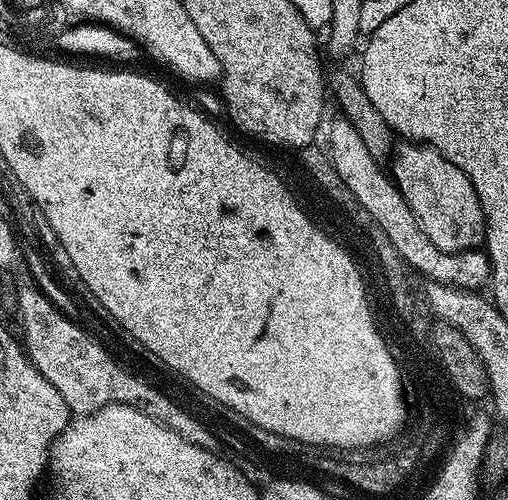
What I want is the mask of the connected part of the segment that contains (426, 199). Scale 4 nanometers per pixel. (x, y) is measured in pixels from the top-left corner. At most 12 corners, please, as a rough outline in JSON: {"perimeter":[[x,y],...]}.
{"perimeter":[[401,144],[390,175],[440,252],[479,249],[484,211],[437,148]]}

